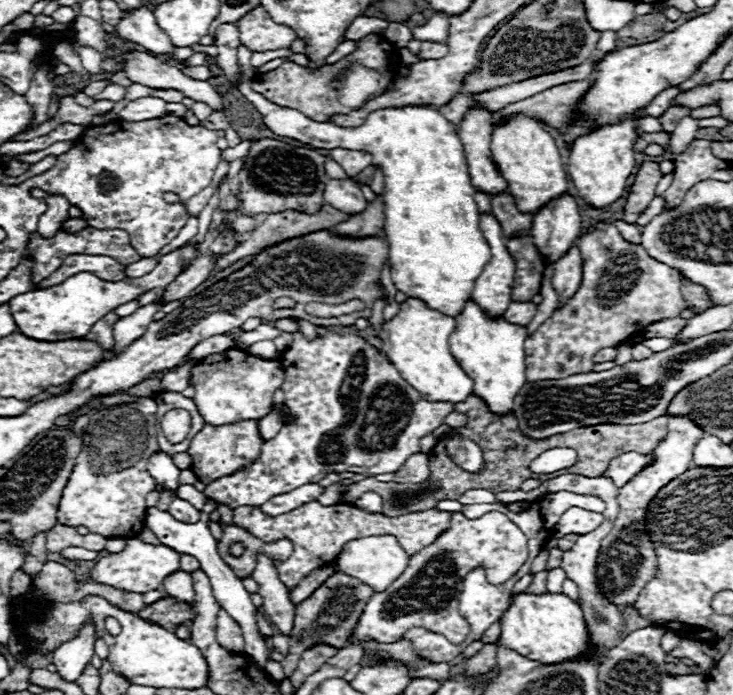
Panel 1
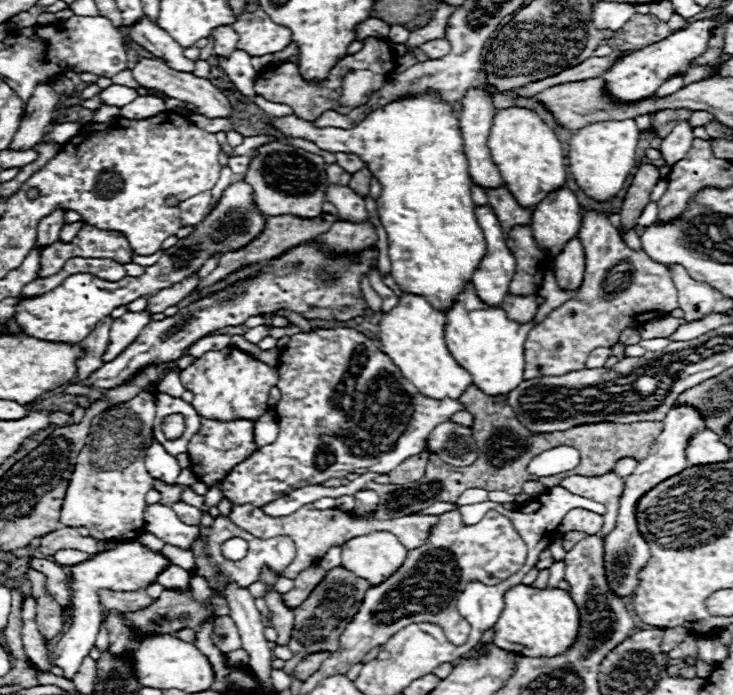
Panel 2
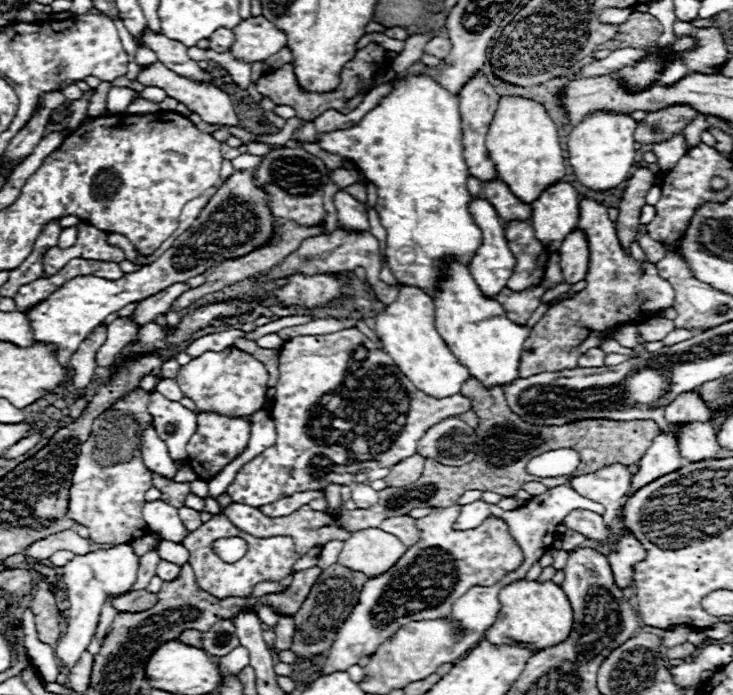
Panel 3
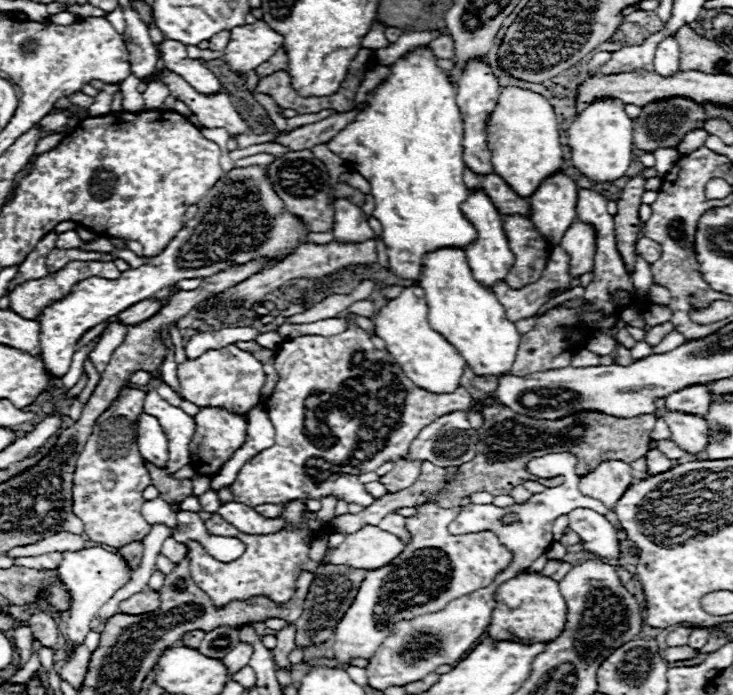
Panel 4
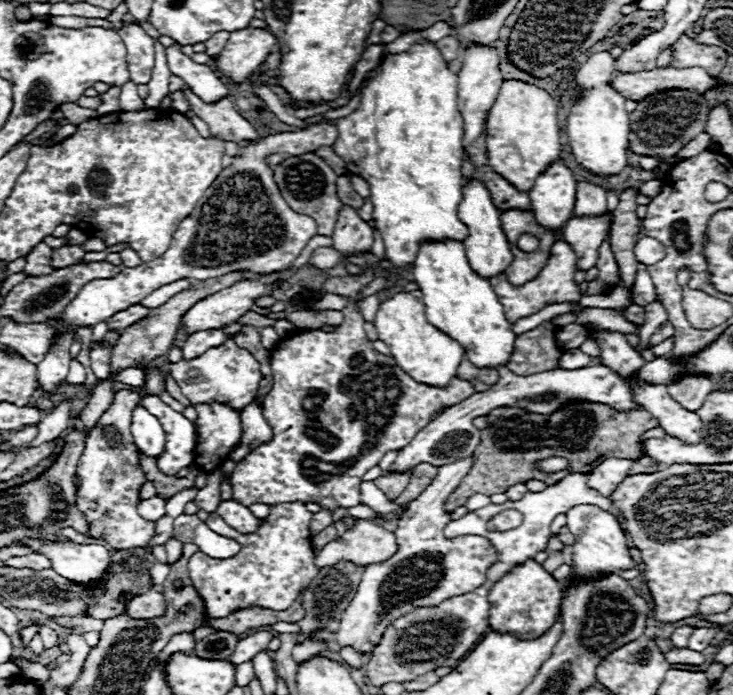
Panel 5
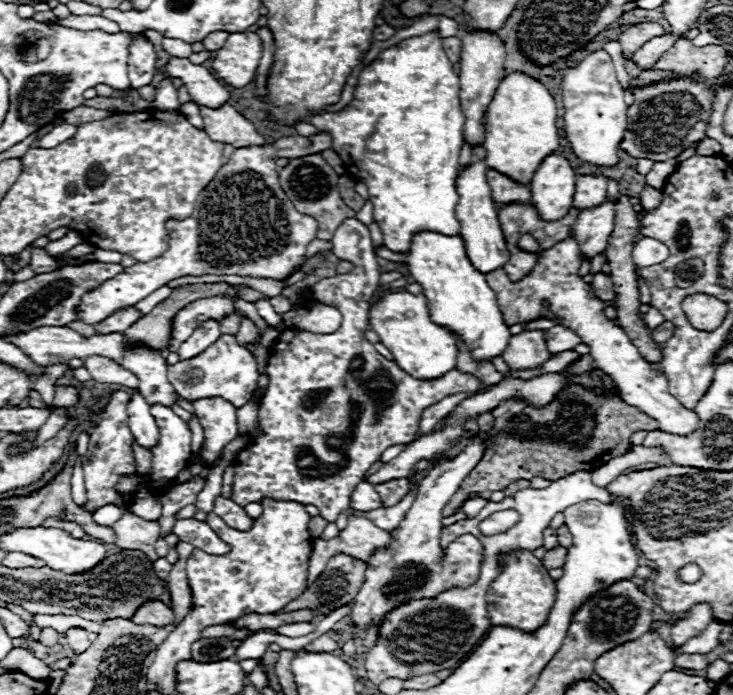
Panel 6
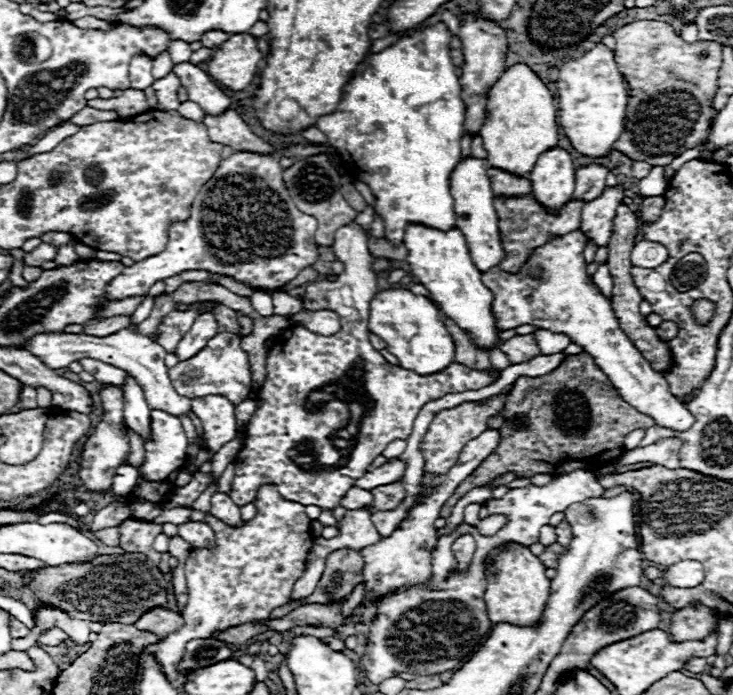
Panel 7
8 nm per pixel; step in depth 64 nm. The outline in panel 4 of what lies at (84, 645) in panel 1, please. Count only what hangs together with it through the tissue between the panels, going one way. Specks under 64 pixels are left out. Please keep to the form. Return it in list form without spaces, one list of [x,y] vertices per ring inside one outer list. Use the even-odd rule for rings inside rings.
[[[94,546],[94,548],[84,548],[78,552],[64,552],[64,560],[58,566],[58,576],[66,584],[70,596],[72,596],[70,618],[68,618],[68,634],[66,634],[68,642],[64,646],[66,656],[72,658],[74,648],[78,644],[84,644],[86,634],[92,630],[90,622],[96,618],[100,606],[108,598],[112,598],[114,592],[120,590],[130,580],[130,566],[118,552],[110,552],[102,546]]]

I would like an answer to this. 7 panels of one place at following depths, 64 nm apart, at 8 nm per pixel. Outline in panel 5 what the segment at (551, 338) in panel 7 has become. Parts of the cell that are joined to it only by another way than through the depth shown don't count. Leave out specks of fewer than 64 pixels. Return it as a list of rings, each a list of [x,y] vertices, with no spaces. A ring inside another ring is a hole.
[[[568,324],[558,328],[558,346],[562,346],[564,350],[574,350],[580,348],[580,344],[586,340],[586,328],[578,326],[578,324]]]

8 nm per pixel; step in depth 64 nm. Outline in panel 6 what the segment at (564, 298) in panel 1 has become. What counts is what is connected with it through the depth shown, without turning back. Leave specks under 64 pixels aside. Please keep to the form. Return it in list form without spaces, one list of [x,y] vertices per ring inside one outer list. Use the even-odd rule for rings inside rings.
[[[608,200],[598,208],[580,212],[570,236],[576,236],[576,242],[580,244],[580,252],[584,254],[584,258],[594,258],[606,250],[608,238],[612,234],[612,224],[614,204],[610,204]]]

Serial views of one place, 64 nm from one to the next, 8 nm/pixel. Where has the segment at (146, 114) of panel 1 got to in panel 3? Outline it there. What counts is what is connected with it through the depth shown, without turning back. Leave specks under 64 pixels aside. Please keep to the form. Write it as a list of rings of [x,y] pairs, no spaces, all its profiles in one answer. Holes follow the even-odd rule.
[[[138,98],[138,100],[134,100],[134,102],[124,110],[124,114],[144,116],[144,114],[154,114],[154,112],[158,112],[158,110],[160,110],[160,104],[150,102],[150,100],[146,100],[146,98]]]

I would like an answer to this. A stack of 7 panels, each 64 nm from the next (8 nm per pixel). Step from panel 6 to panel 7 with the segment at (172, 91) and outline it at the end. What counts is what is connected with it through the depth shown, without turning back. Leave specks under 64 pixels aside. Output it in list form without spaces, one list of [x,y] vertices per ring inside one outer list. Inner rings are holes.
[[[170,72],[168,76],[156,80],[152,84],[152,88],[156,90],[156,96],[158,96],[158,110],[162,112],[168,112],[168,110],[178,110],[180,106],[180,100],[178,100],[178,88],[180,88],[180,80],[174,72]]]

